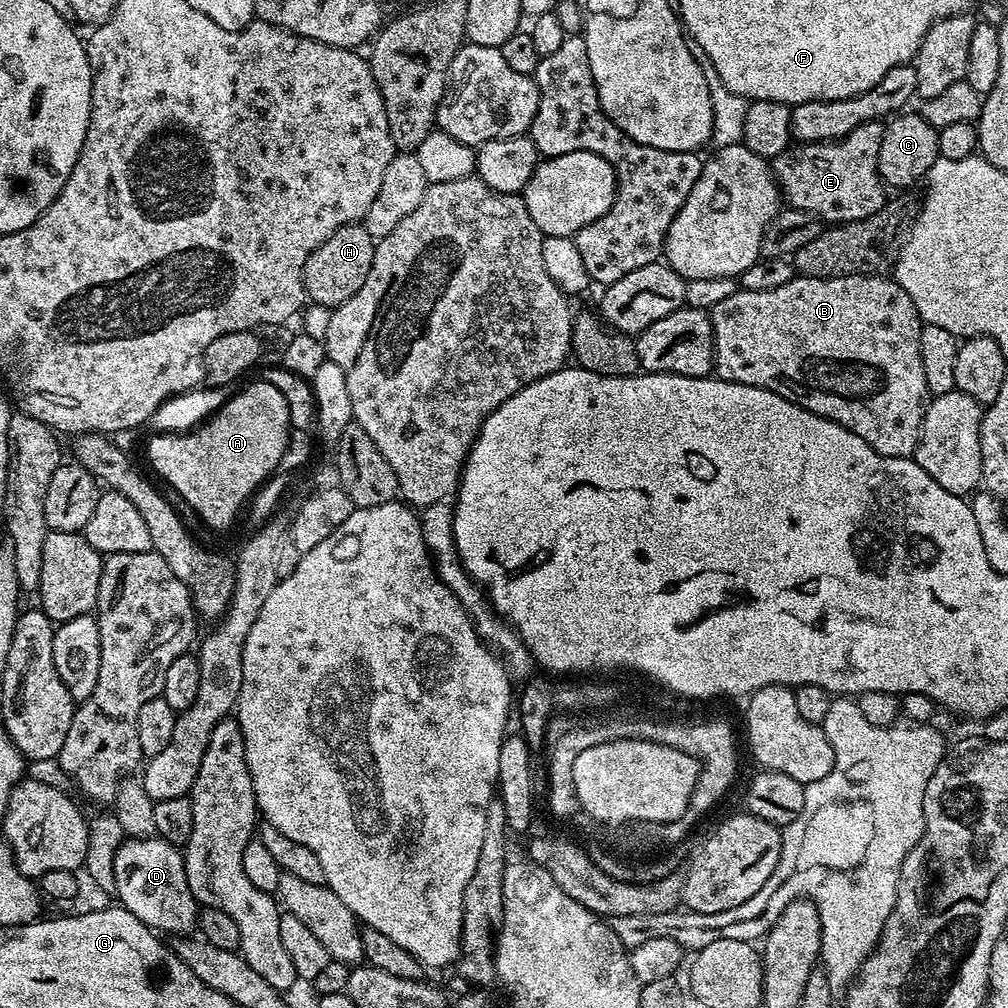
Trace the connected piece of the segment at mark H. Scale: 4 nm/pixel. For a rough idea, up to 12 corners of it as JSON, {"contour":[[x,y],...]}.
{"contour":[[343,224],[306,258],[304,295],[342,306],[370,275],[376,240]]}

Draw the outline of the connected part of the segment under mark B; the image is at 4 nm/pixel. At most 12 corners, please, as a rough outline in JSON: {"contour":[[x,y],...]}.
{"contour":[[884,274],[710,310],[715,371],[911,457],[922,321]]}

